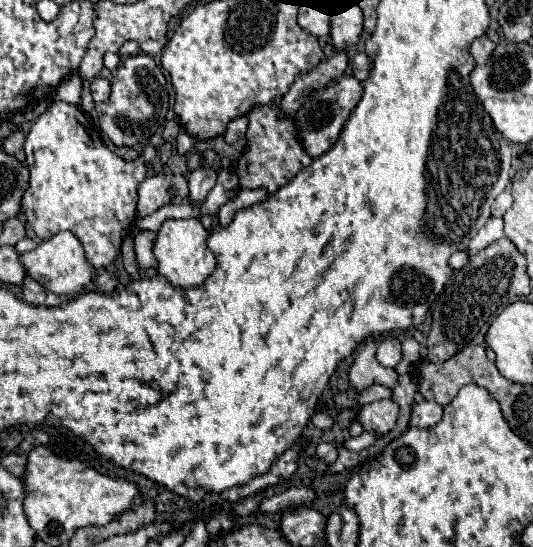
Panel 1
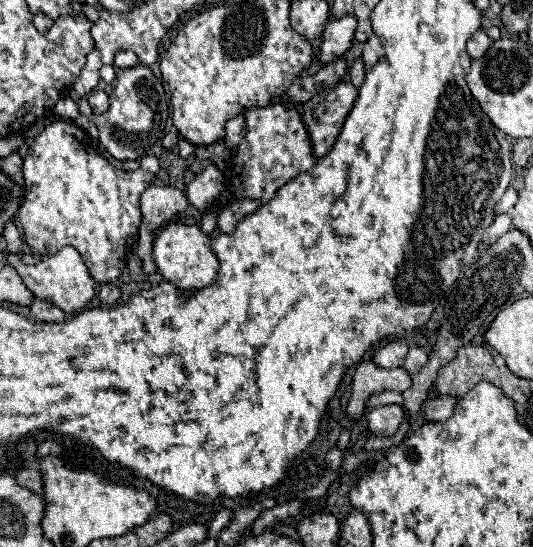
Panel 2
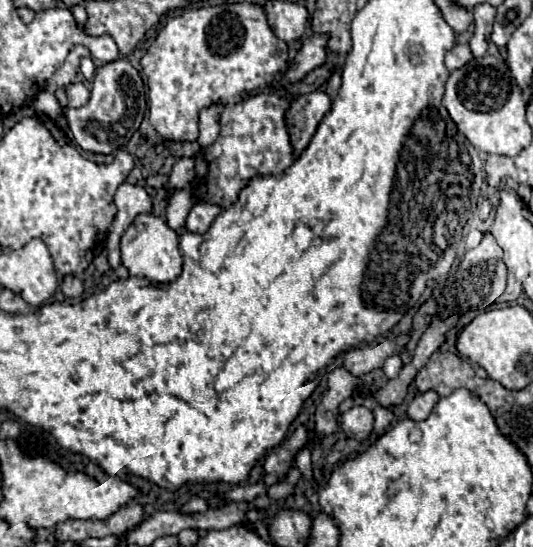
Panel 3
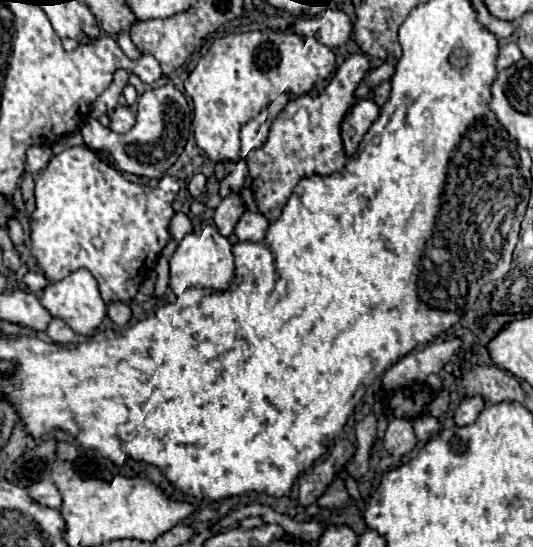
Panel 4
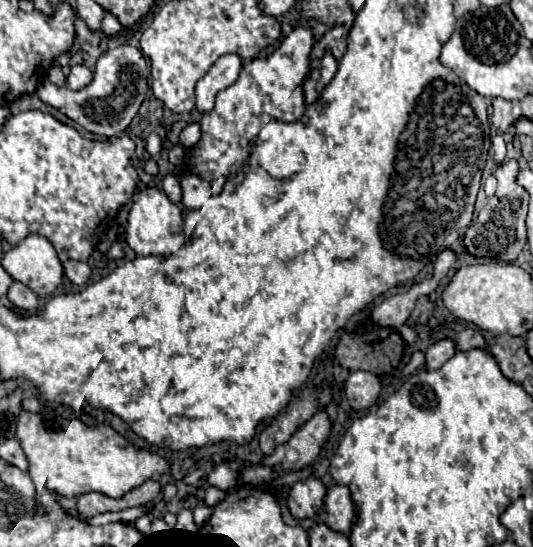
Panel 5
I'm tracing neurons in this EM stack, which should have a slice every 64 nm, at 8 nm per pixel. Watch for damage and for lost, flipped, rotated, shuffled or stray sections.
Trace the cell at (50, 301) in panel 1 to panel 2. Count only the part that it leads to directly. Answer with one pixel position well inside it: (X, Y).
(42, 311)

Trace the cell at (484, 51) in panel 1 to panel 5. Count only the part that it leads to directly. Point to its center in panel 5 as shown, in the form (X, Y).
(468, 3)

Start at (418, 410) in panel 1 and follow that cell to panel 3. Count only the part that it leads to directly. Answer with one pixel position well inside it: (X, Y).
(421, 406)

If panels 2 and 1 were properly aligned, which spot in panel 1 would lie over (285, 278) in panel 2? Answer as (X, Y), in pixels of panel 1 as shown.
(281, 271)

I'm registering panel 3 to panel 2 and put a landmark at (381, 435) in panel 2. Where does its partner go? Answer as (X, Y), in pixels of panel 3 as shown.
(353, 436)

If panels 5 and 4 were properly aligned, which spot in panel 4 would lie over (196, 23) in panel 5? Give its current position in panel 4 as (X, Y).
(240, 66)

